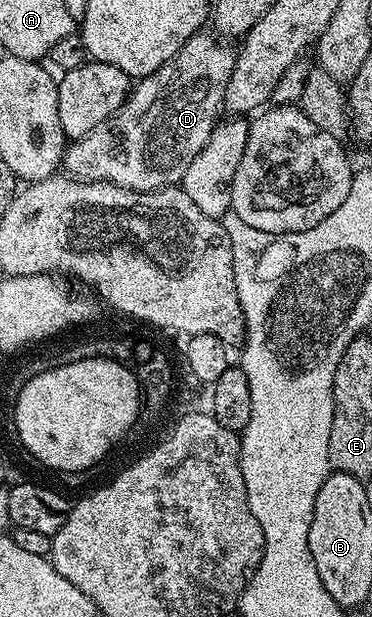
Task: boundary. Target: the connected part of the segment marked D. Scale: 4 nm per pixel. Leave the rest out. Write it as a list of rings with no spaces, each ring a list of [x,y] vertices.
[[[199,31],[164,67],[141,78],[131,88],[129,97],[106,124],[96,127],[88,135],[71,140],[66,146],[64,169],[76,181],[107,181],[134,193],[151,193],[157,189],[174,187],[188,171],[188,163],[200,155],[208,143],[215,125],[219,124],[224,106],[224,91],[234,70],[235,50],[229,49],[213,32]]]

